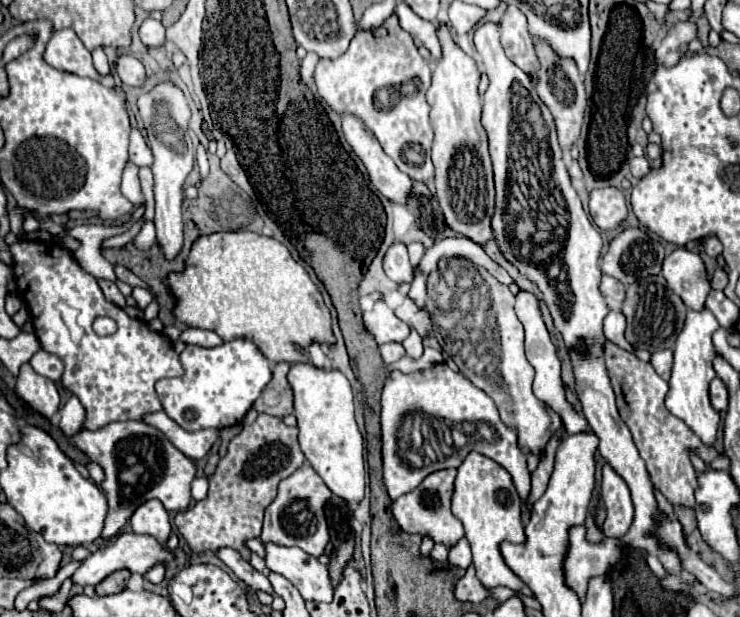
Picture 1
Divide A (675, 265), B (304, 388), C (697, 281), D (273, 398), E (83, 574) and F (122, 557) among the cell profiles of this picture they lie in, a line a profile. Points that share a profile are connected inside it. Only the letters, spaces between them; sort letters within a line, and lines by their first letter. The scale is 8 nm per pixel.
A C
B
D
E F

